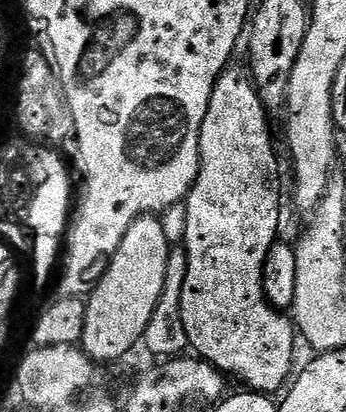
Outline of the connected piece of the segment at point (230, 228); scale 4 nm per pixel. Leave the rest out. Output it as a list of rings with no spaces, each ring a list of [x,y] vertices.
[[[229,66],[228,70],[223,71],[217,77],[214,93],[210,97],[210,105],[206,109],[206,117],[202,121],[202,129],[200,130],[200,172],[196,178],[196,184],[192,186],[186,200],[188,205],[186,233],[182,246],[188,253],[188,268],[186,269],[186,281],[182,285],[182,325],[186,325],[189,348],[204,362],[211,363],[219,371],[224,372],[225,376],[232,378],[233,375],[234,378],[241,379],[245,388],[257,393],[276,393],[272,391],[278,390],[277,392],[279,392],[289,382],[290,376],[293,374],[292,358],[296,355],[296,339],[298,343],[298,332],[293,320],[287,314],[281,313],[273,307],[264,298],[264,286],[262,285],[262,265],[266,261],[266,253],[270,253],[270,245],[277,242],[276,230],[280,227],[280,167],[276,164],[276,147],[272,144],[271,133],[268,132],[269,112],[260,100],[260,93],[252,81],[251,74],[245,68],[243,71],[242,68],[236,66]]]

